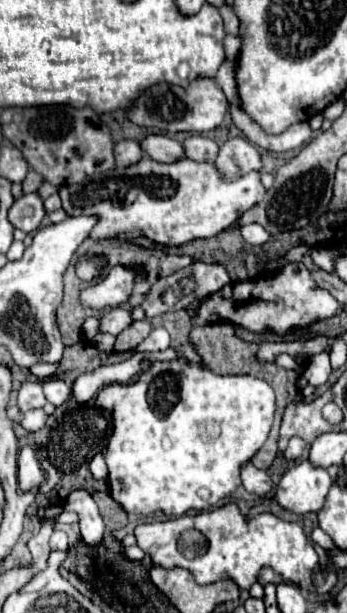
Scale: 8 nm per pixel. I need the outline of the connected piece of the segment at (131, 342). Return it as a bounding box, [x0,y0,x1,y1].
[114,321,152,351]

